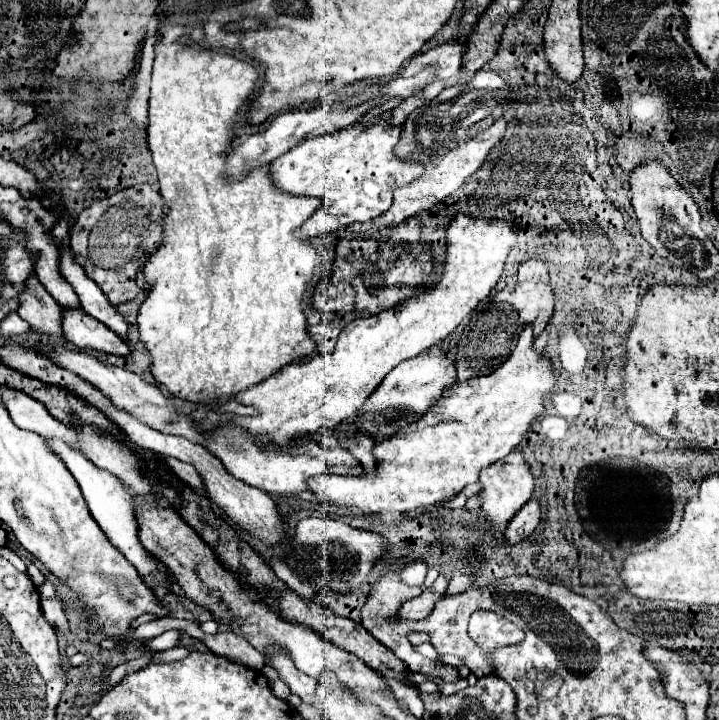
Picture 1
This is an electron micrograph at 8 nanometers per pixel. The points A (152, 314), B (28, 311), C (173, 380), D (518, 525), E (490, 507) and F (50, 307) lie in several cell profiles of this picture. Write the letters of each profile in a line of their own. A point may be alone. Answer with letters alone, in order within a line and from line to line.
A C
B F
D
E

